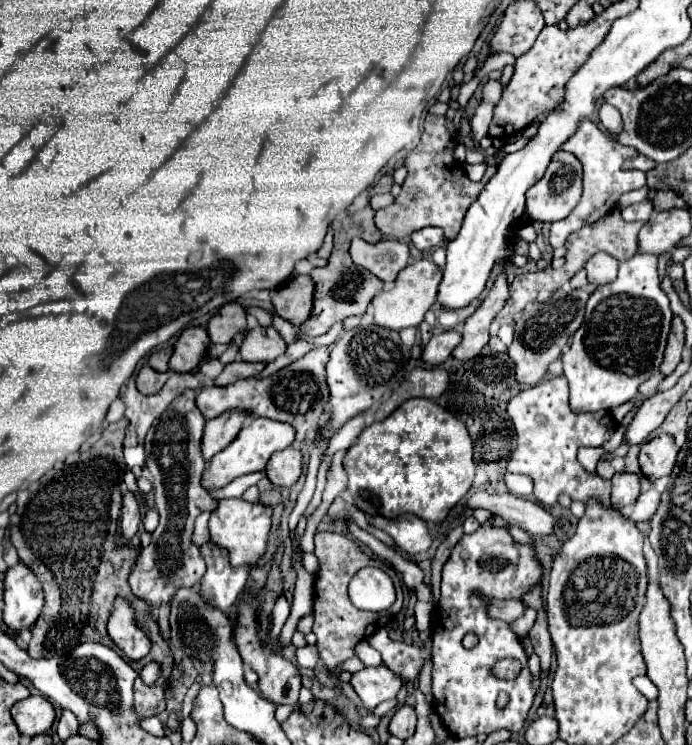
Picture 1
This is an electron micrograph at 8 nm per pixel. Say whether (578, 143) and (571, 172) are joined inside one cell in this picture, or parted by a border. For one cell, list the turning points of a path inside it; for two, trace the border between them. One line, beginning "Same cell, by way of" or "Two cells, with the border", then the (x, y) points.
Two cells, with the border (551, 224), (567, 218), (575, 209), (582, 196), (581, 162), (579, 162), (579, 159), (574, 154), (565, 152), (562, 149)

